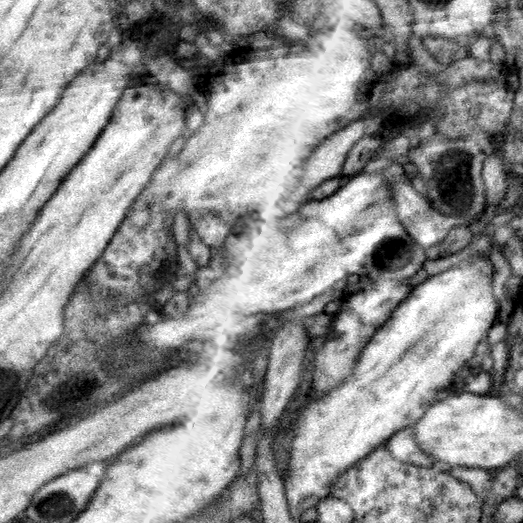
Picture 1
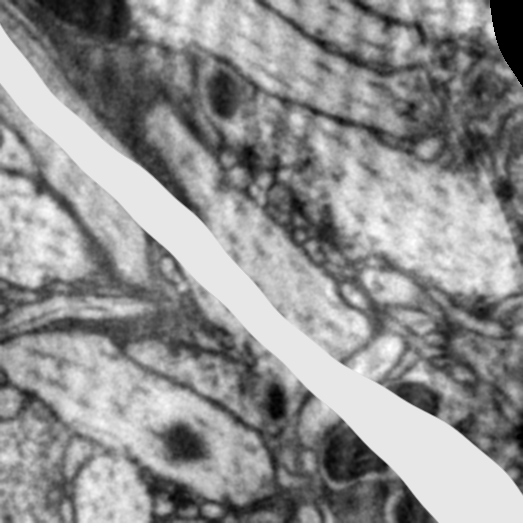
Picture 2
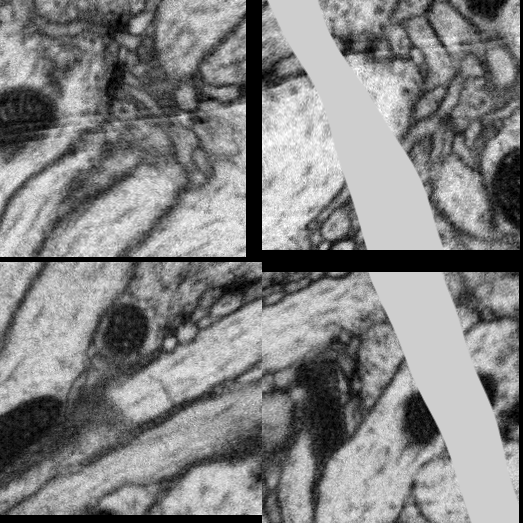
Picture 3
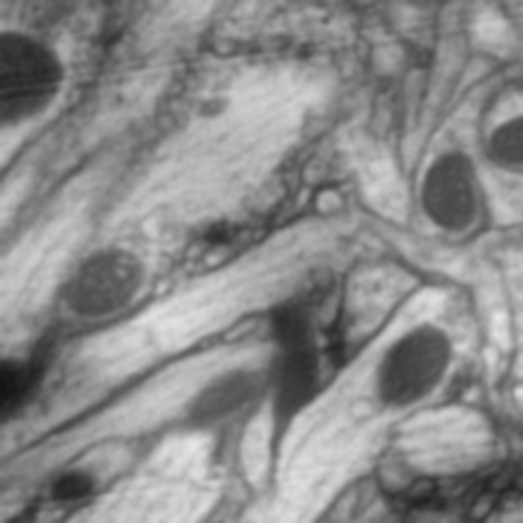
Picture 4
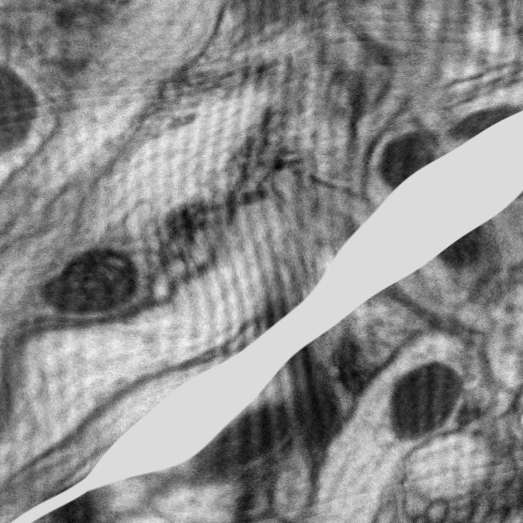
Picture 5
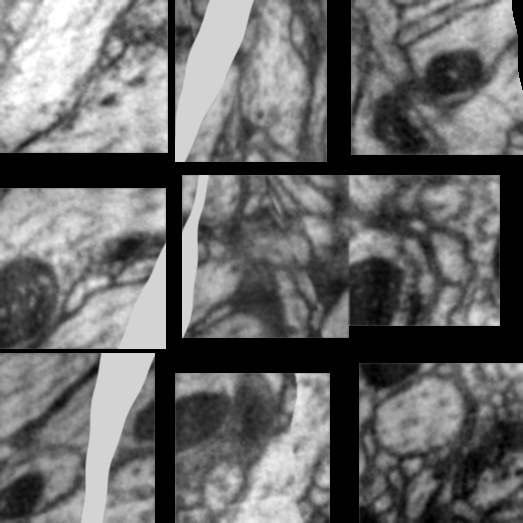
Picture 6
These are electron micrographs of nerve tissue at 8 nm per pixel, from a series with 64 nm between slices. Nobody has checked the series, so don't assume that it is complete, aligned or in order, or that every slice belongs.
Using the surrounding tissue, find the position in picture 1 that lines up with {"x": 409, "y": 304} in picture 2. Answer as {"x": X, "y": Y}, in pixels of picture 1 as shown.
{"x": 349, "y": 145}

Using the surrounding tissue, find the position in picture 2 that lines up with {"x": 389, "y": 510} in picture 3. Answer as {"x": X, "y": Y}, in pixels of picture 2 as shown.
{"x": 68, "y": 419}

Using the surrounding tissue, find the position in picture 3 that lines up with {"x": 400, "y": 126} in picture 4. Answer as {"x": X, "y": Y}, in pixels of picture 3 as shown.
{"x": 465, "y": 130}

